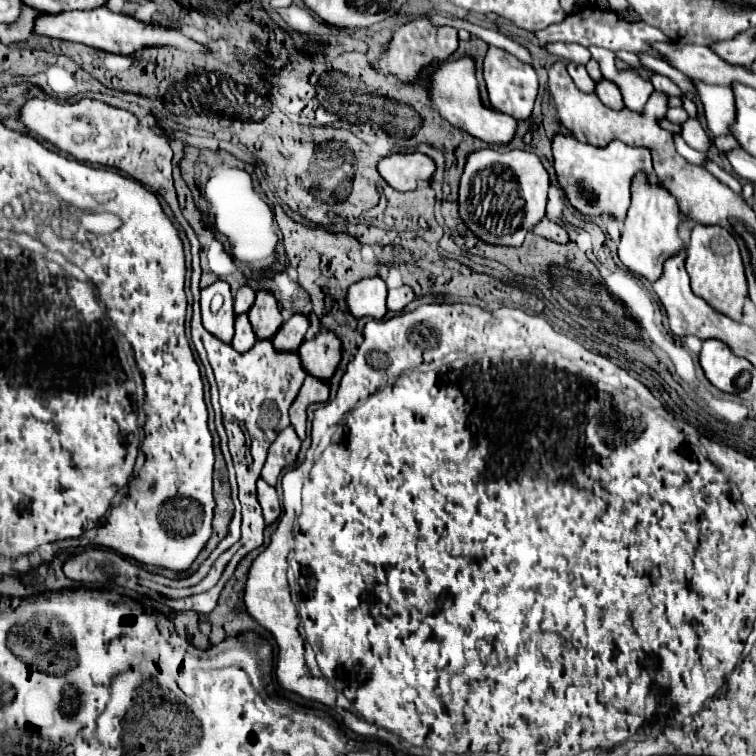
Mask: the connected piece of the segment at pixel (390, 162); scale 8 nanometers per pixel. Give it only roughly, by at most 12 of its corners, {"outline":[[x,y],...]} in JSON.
{"outline":[[422,152],[392,154],[378,172],[398,192],[430,180],[436,164]]}

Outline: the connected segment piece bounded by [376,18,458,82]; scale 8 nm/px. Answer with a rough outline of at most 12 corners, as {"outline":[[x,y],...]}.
{"outline":[[428,18],[400,26],[376,62],[414,82],[418,70],[458,48],[458,30]]}

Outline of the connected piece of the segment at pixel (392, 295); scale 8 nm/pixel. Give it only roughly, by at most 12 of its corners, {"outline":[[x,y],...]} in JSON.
{"outline":[[410,286],[388,290],[388,310],[400,312],[416,294]]}

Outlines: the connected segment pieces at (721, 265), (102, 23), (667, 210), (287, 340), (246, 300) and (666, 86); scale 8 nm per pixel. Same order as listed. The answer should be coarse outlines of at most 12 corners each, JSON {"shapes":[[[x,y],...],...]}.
{"shapes":[[[696,224],[686,270],[714,310],[742,318],[746,276],[736,240]],[[96,10],[44,14],[36,34],[114,54],[204,46],[176,28]],[[632,178],[618,256],[654,282],[682,248],[676,198]],[[294,314],[272,338],[276,350],[298,350],[310,320]],[[242,286],[234,298],[236,314],[248,312],[254,304],[254,290]],[[652,74],[650,82],[658,92],[682,96],[682,90],[666,76]]]}

